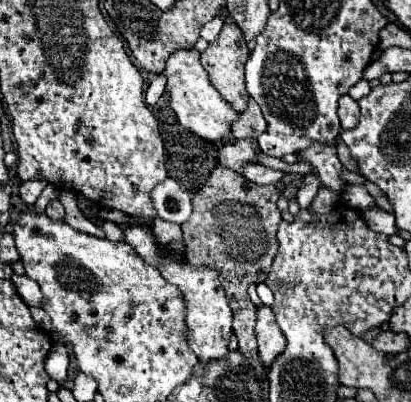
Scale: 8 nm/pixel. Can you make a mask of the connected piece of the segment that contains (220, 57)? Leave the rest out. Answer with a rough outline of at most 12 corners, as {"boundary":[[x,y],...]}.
{"boundary":[[232,21],[200,55],[218,93],[236,109],[250,95],[250,49]]}

